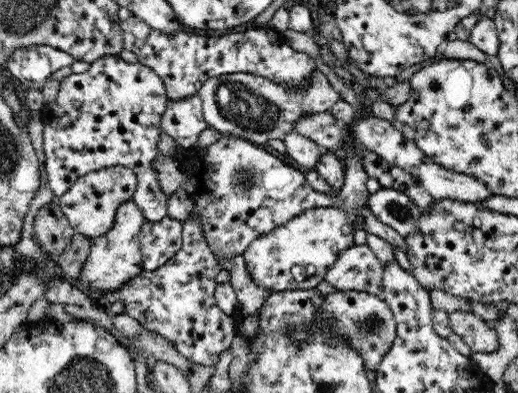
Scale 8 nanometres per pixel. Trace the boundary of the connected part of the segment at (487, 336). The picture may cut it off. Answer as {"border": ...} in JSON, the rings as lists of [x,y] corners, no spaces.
{"border":[[[455,310],[449,315],[452,331],[461,336],[471,351],[495,353],[501,347],[497,330],[474,312]]]}

